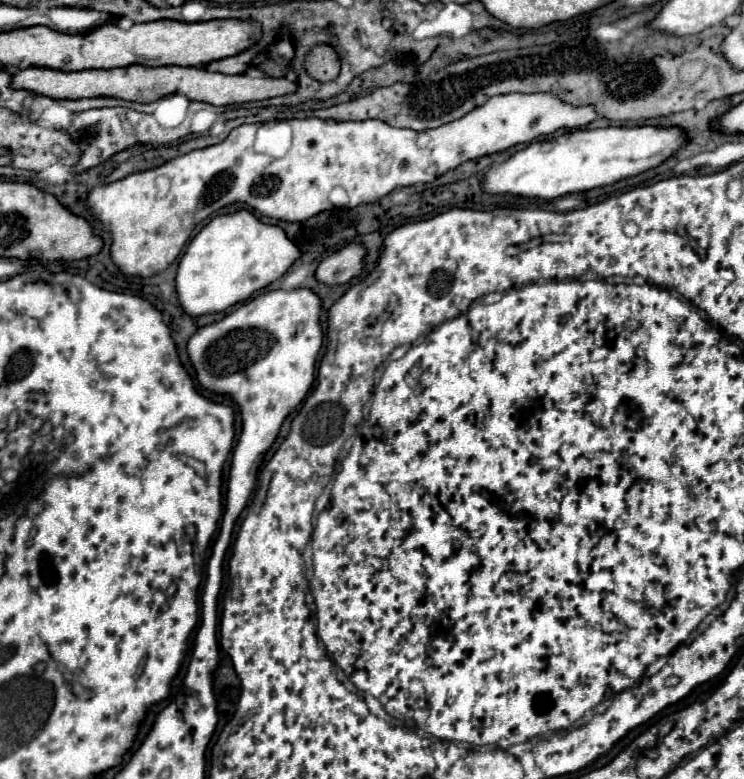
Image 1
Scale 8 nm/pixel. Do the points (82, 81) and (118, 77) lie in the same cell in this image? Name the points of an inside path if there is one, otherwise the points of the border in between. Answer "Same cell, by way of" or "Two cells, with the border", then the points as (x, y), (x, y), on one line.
Same cell, by way of (100, 83)

